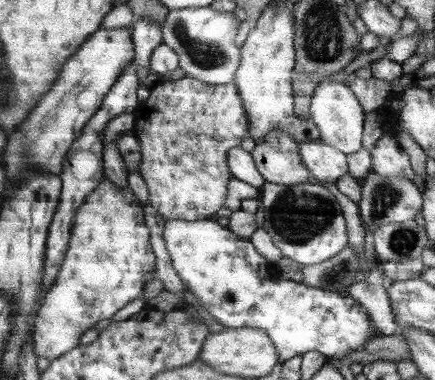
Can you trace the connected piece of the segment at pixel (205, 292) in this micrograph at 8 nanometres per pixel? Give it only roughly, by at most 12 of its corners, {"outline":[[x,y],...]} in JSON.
{"outline":[[211,219],[163,222],[185,289],[279,361],[375,338],[348,294],[282,280]]}

